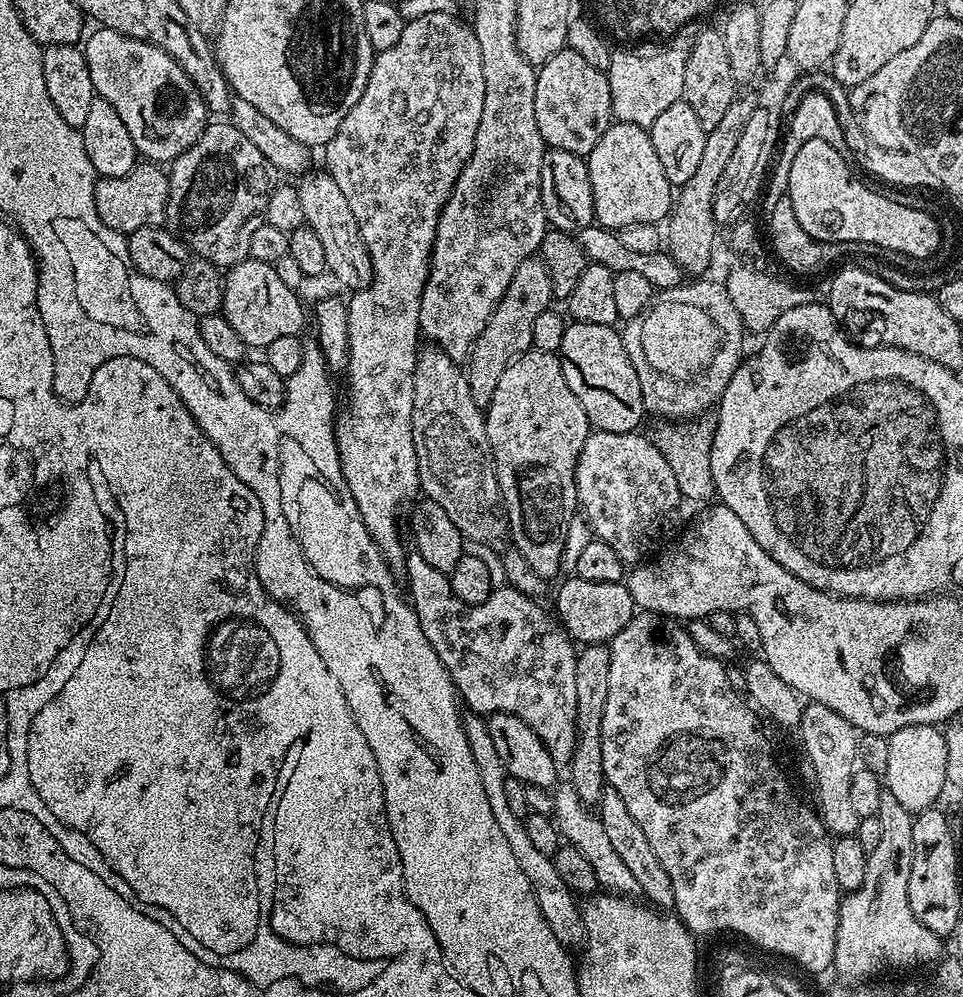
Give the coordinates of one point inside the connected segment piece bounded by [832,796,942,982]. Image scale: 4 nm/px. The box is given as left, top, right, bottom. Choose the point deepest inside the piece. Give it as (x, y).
(877, 930)

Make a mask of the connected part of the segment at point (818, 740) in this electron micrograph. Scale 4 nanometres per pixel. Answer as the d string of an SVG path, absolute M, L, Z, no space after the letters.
M808 702L804 706L798 735L804 743L804 752L808 755L809 766L812 767L812 776L816 779L820 821L833 837L854 836L862 819L858 810L854 810L854 801L850 798L850 782L858 770L856 727L846 722L842 714L834 714L830 706Z

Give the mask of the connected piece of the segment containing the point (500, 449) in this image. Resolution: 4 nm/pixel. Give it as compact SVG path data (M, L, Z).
M529 350L522 353L514 362L510 362L510 366L506 366L506 370L502 370L502 379L499 380L498 386L494 390L494 398L490 398L484 421L486 422L486 434L490 438L490 446L494 454L494 462L496 463L496 477L500 487L502 507L506 513L510 540L512 536L511 543L520 551L522 558L526 558L526 562L530 562L531 568L534 569L534 574L545 578L559 577L561 575L562 546L566 542L566 530L570 526L572 517L577 515L578 512L576 502L576 463L582 454L582 446L586 446L586 438L590 431L586 410L582 410L582 402L578 402L574 390L570 390L570 385L566 382L566 374L562 374L559 355L554 352Z

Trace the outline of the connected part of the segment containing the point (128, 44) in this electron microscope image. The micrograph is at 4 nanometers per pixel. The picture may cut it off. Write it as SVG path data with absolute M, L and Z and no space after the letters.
M97 27L92 37L83 41L82 47L86 66L90 70L90 82L94 82L96 95L110 102L114 110L118 110L118 118L122 118L126 130L130 130L130 138L134 138L137 153L148 162L171 162L177 160L182 153L190 150L194 142L204 133L210 122L210 113L198 86L182 70L182 66L166 50L154 46L145 40L130 38L126 34L118 34L113 28Z

